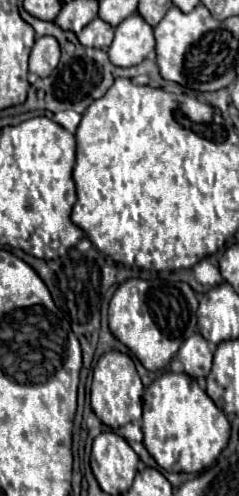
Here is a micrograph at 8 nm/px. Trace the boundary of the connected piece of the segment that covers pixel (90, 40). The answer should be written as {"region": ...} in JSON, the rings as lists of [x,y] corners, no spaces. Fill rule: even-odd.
{"region":[[[97,17],[77,35],[77,39],[83,43],[83,47],[107,49],[111,45],[111,39],[113,39],[113,27]]]}

